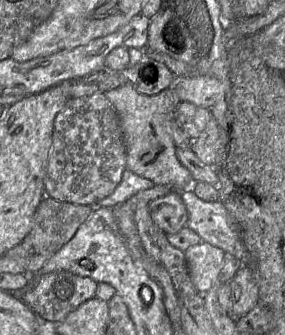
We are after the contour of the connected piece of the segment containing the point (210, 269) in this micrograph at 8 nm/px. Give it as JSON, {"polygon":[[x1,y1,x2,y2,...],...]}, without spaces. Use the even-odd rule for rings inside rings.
{"polygon":[[201,241,185,250,184,254,192,284,198,293,204,295,215,284,225,253]]}

